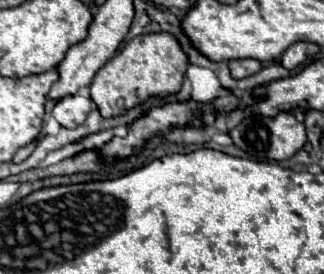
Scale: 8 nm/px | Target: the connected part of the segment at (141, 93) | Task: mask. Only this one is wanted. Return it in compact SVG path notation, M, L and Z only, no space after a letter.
M143 34L141 38L133 38L95 74L89 86L91 100L97 104L101 116L105 118L125 114L133 106L143 104L149 96L175 94L181 88L187 66L189 60L171 34Z

